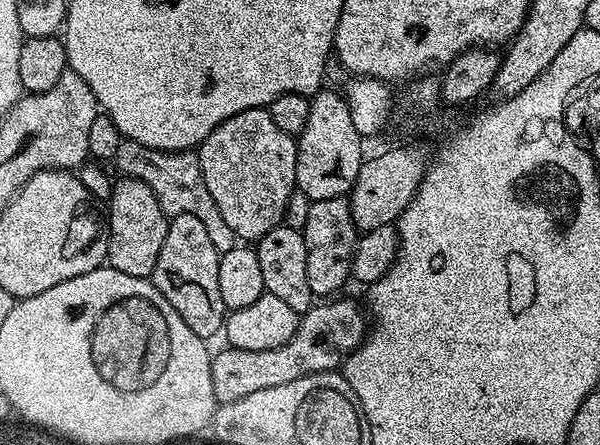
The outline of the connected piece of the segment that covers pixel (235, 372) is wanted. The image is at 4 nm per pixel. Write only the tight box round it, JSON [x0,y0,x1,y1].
[211,297,369,399]

